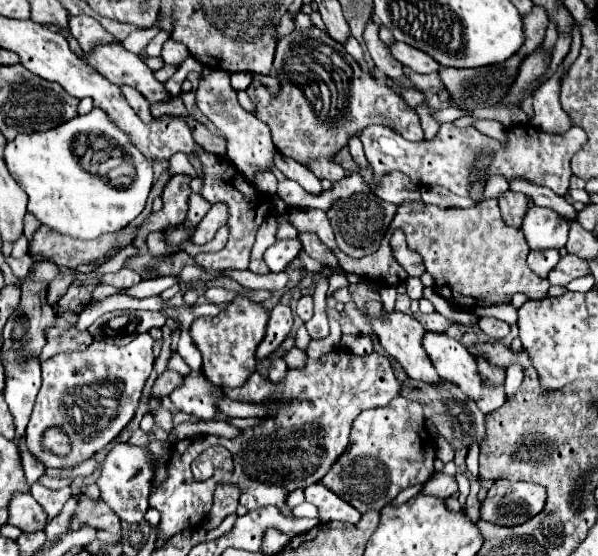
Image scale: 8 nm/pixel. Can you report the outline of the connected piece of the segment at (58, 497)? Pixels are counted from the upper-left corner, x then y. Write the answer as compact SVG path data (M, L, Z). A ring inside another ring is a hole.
M35 483L35 485L31 487L31 495L33 495L35 501L47 511L49 521L51 521L51 519L57 515L57 511L63 509L63 505L67 503L67 499L71 497L71 489L65 487L65 489L53 491L53 489L43 487L41 483Z

